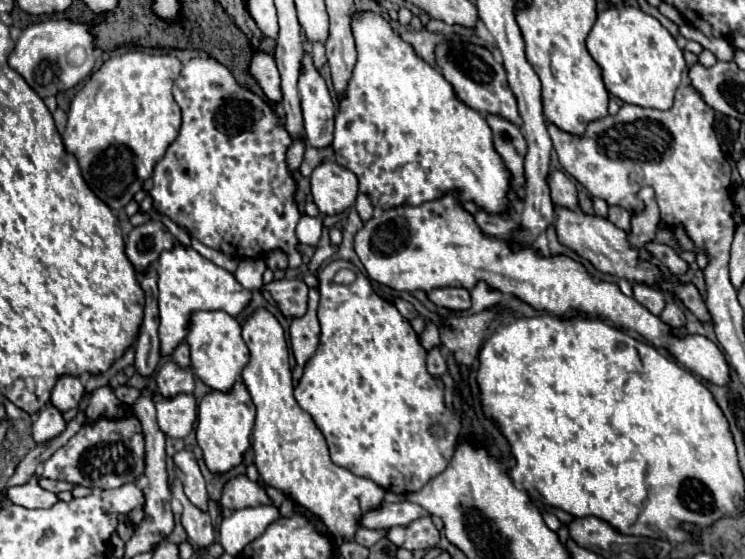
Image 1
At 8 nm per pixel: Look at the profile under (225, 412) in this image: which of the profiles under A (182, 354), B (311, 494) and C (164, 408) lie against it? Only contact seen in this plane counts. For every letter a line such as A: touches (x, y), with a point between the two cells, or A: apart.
A: apart
B: touches (253, 405)
C: touches (196, 415)

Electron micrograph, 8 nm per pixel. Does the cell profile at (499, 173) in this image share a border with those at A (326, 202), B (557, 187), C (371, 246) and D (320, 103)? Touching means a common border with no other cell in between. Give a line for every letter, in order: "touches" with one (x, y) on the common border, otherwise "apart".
A: touches (351, 171)
B: apart
C: touches (424, 201)
D: touches (333, 123)

